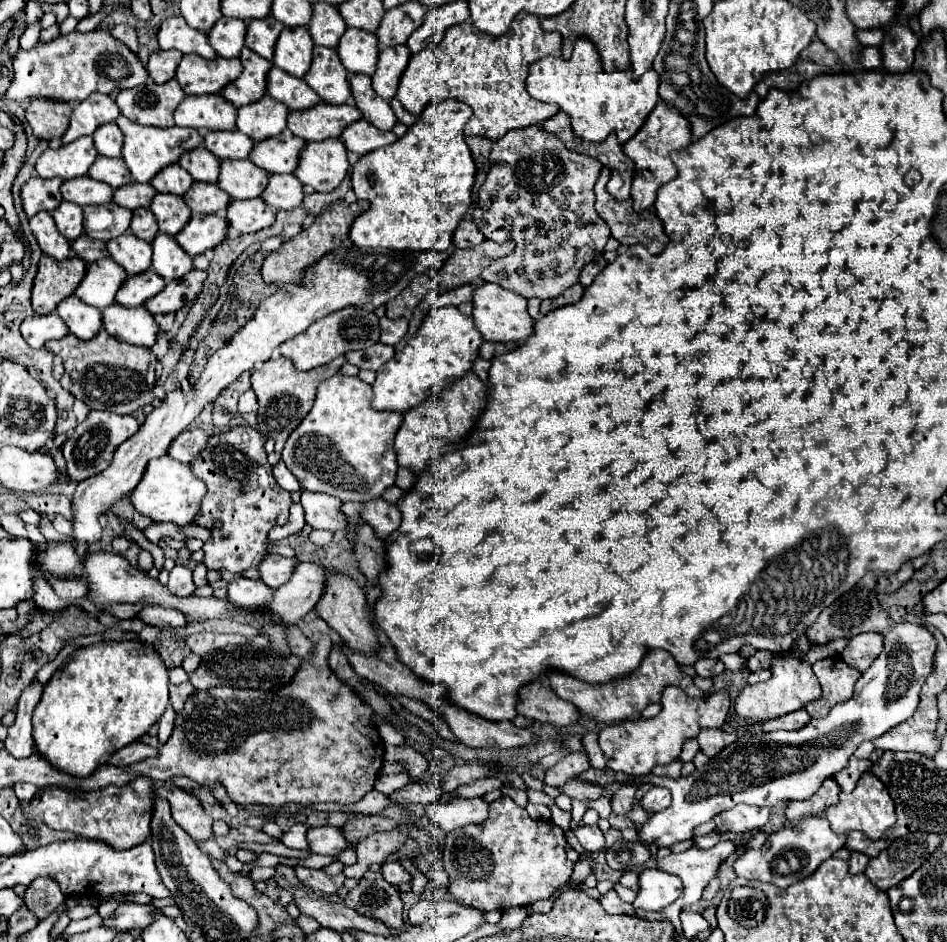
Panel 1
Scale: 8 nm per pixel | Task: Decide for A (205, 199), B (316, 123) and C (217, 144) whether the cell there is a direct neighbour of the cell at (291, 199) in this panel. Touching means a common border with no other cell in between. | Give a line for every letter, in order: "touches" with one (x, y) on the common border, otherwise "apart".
A: apart
B: apart
C: apart

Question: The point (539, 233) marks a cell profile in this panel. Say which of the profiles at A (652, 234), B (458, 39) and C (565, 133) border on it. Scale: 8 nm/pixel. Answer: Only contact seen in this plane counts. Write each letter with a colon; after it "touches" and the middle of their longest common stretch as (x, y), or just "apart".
A: touches (594, 205)
B: touches (516, 129)
C: touches (558, 139)

